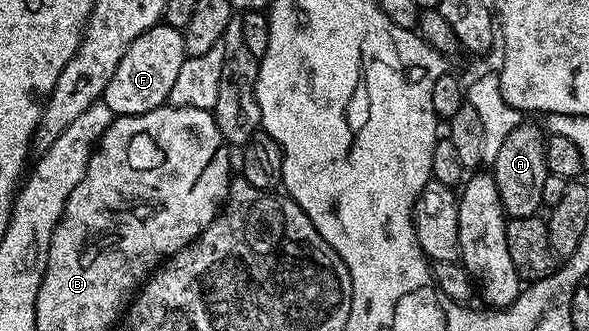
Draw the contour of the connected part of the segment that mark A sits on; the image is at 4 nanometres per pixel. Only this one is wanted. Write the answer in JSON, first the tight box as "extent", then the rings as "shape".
{"extent":[490,124,549,219],"shape":[[[521,124],[503,141],[495,162],[491,163],[490,173],[498,184],[504,201],[504,212],[509,219],[530,218],[541,213],[544,206],[542,184],[546,184],[546,176],[549,174],[544,151],[545,141],[543,129],[540,131],[536,126]]]}

